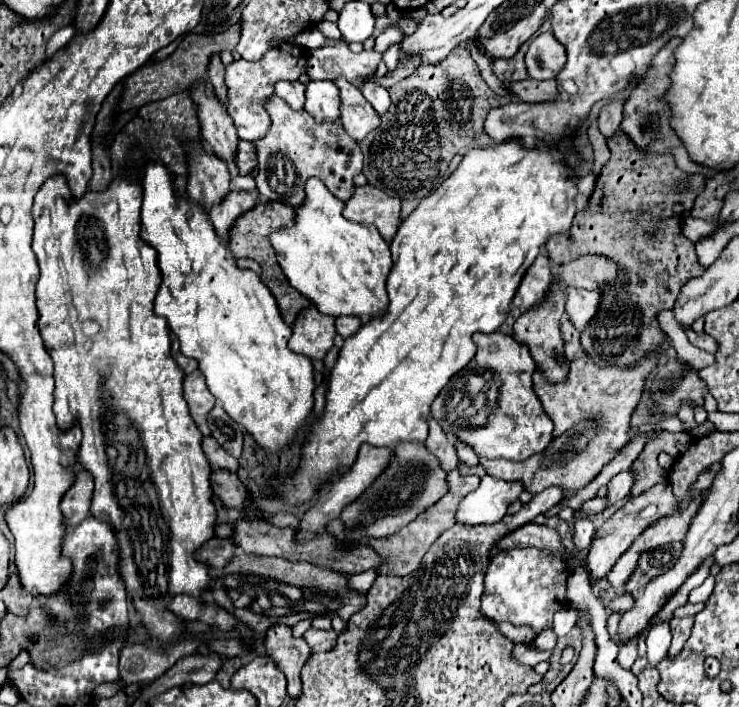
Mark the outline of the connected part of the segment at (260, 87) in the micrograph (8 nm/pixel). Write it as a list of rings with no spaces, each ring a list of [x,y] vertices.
[[[283,42],[281,46],[269,48],[265,56],[257,62],[249,60],[235,60],[227,66],[225,74],[225,86],[227,86],[227,112],[233,118],[237,126],[237,136],[247,142],[255,142],[257,138],[265,136],[265,130],[269,130],[269,114],[265,114],[265,108],[261,102],[273,94],[273,84],[277,80],[297,80],[299,74],[305,72],[307,66],[307,48],[303,46],[291,46],[293,42]]]

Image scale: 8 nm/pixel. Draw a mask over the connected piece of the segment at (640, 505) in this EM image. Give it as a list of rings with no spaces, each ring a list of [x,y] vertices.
[[[655,484],[651,490],[643,492],[641,496],[637,498],[631,498],[623,508],[619,508],[593,536],[593,542],[591,542],[591,548],[589,548],[589,554],[587,554],[587,570],[589,570],[589,576],[591,576],[591,582],[593,580],[599,580],[599,578],[605,578],[607,572],[615,566],[615,562],[619,560],[619,556],[633,544],[633,540],[647,528],[651,526],[655,520],[663,518],[663,516],[669,516],[675,512],[675,498],[669,490],[669,484]]]

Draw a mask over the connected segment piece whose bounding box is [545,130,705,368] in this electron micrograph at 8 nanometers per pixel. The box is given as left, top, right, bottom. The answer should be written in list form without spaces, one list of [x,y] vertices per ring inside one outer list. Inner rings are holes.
[[[621,130],[607,138],[607,146],[611,158],[597,176],[589,204],[575,214],[571,230],[549,238],[545,248],[551,260],[567,262],[569,256],[599,254],[617,264],[617,282],[599,288],[603,294],[599,310],[581,332],[581,346],[599,366],[631,368],[647,356],[647,336],[659,336],[653,326],[659,326],[657,314],[663,304],[675,304],[681,288],[705,270],[697,262],[695,244],[681,234],[681,214],[703,192],[705,176],[689,176],[691,188],[675,192],[673,182],[687,178],[687,174],[677,168],[669,154],[643,154]]]

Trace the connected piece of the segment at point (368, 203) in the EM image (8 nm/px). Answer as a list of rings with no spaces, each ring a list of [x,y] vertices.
[[[365,184],[353,188],[353,196],[345,202],[343,216],[359,224],[373,224],[379,230],[379,234],[387,242],[391,242],[399,228],[399,210],[399,198],[387,196],[383,190]]]

